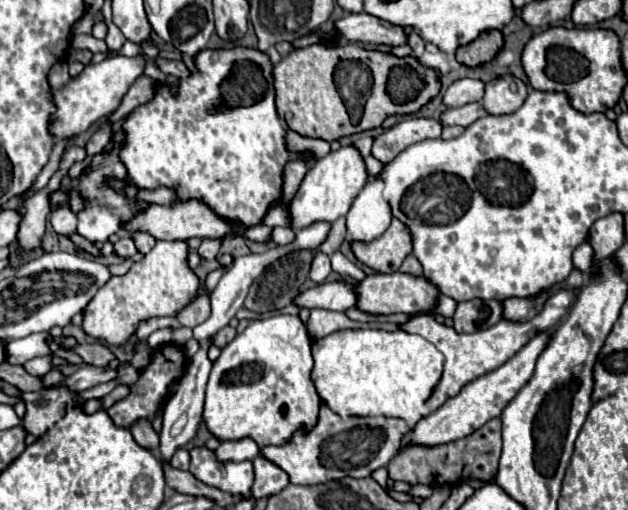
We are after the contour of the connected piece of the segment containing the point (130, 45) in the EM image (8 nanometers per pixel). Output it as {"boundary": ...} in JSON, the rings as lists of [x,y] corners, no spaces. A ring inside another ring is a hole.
{"boundary":[[[127,41],[119,51],[109,50],[109,57],[115,57],[115,55],[125,55],[127,57],[135,57],[139,54],[143,55],[143,57],[145,57],[145,60],[147,62],[152,62],[152,59],[149,59],[149,57],[147,57],[147,55],[143,53],[142,48],[131,41]]]}

